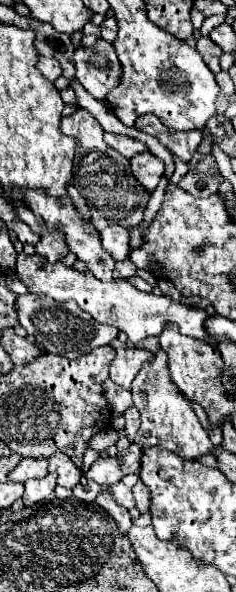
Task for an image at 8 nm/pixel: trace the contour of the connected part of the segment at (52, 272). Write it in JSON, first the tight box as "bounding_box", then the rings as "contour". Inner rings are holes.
{"bounding_box":[16,252,220,346],"contour":[[[24,252],[18,254],[18,262],[16,262],[16,276],[28,286],[30,292],[34,294],[46,294],[52,296],[54,300],[68,300],[74,298],[78,302],[78,306],[82,310],[86,310],[88,314],[94,316],[96,322],[102,324],[112,324],[118,330],[126,332],[130,342],[140,342],[146,336],[160,336],[160,332],[164,330],[166,324],[176,324],[180,328],[180,334],[196,338],[196,340],[204,340],[204,342],[212,342],[214,346],[220,342],[216,338],[212,338],[206,328],[204,322],[208,318],[206,310],[202,308],[194,308],[190,304],[180,304],[180,302],[172,302],[166,296],[156,296],[156,294],[146,294],[136,290],[128,280],[112,280],[112,282],[100,282],[96,276],[92,276],[90,272],[78,272],[74,268],[68,268],[60,262],[50,264],[44,256],[26,256]]]}

